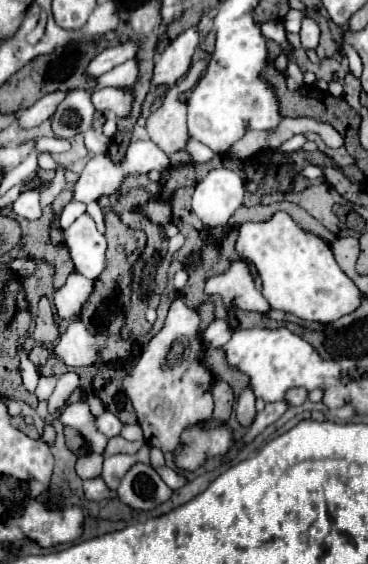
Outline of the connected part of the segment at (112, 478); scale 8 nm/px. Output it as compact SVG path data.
M145 446L137 452L137 454L115 454L115 456L109 456L105 458L103 462L103 472L101 472L101 478L103 482L107 484L109 490L117 490L121 478L129 472L129 468L137 462L145 462L149 464L149 458L145 456Z

